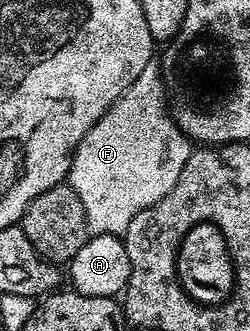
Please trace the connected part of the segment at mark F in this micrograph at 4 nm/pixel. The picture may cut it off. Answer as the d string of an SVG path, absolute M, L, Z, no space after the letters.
M150 63L143 67L143 71L139 71L139 79L135 79L129 90L98 119L95 127L87 131L73 152L67 184L75 191L75 195L79 195L79 203L83 203L90 234L123 235L139 211L159 203L159 199L163 199L163 195L167 195L175 183L179 183L179 175L183 175L183 167L193 151L190 138L185 136L167 108L167 90L161 66Z

